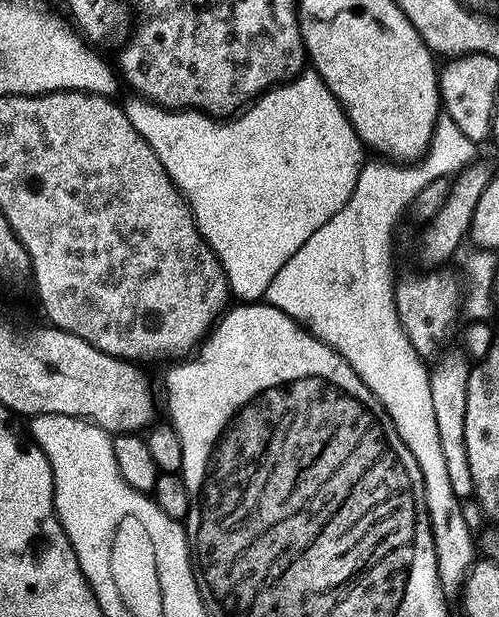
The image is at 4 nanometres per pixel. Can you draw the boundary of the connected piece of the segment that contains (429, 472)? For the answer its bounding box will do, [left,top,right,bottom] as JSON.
[263,114,478,594]

